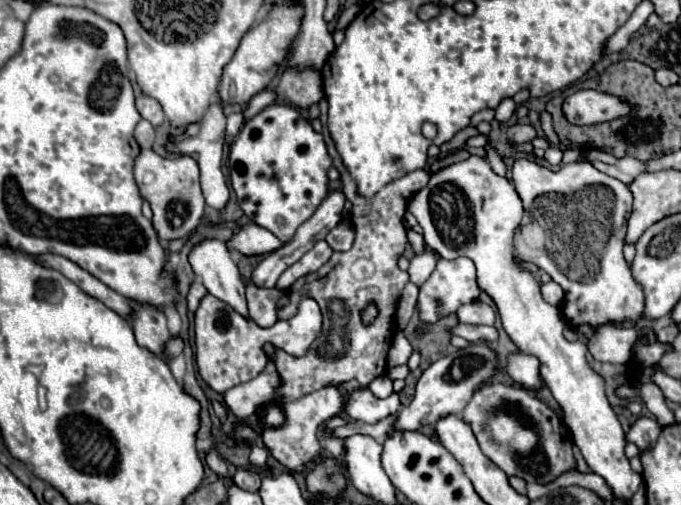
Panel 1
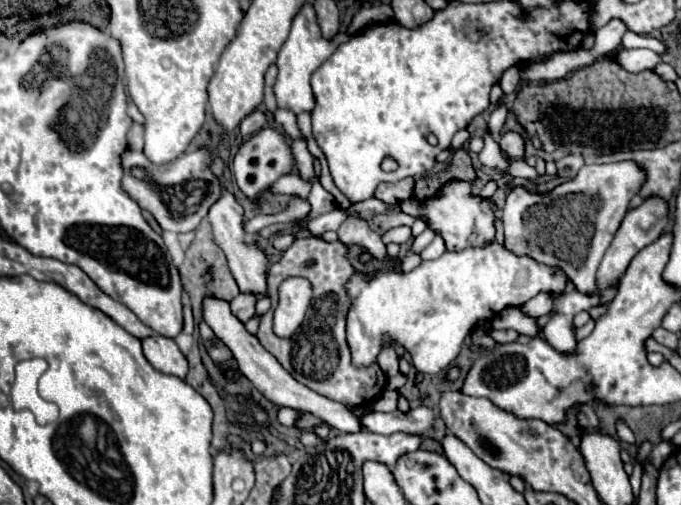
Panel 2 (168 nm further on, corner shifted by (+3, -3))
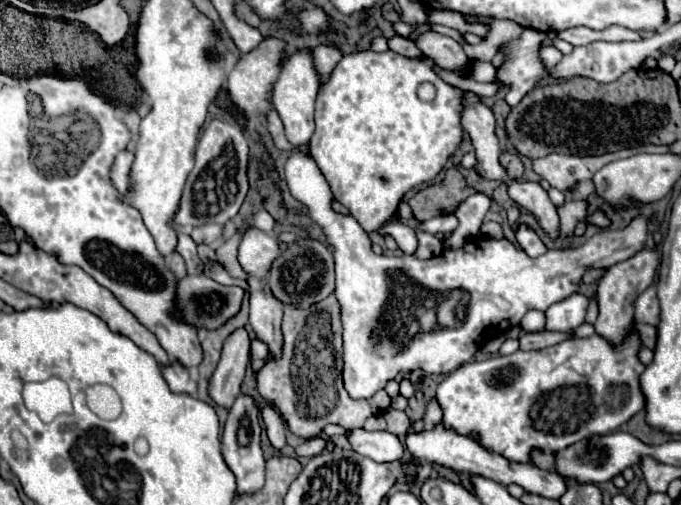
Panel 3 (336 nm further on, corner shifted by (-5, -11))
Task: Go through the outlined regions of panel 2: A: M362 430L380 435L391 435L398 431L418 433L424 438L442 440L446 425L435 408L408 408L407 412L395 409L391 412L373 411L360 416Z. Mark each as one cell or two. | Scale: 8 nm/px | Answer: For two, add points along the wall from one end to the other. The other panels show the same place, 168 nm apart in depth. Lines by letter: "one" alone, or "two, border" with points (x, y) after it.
A: one

